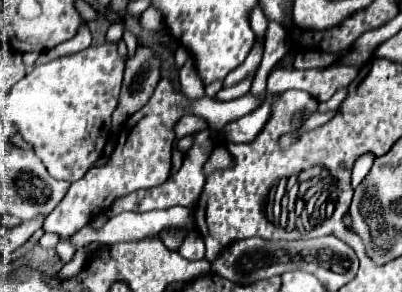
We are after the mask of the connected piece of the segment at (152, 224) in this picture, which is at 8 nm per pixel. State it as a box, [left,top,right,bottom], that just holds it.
[72,207,194,247]

